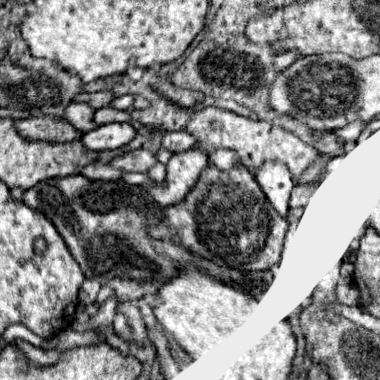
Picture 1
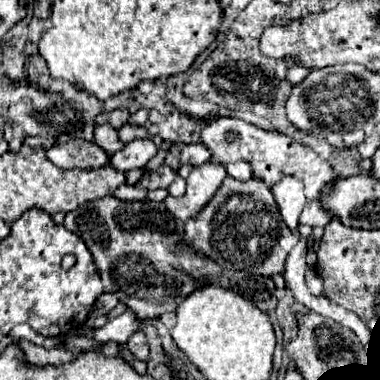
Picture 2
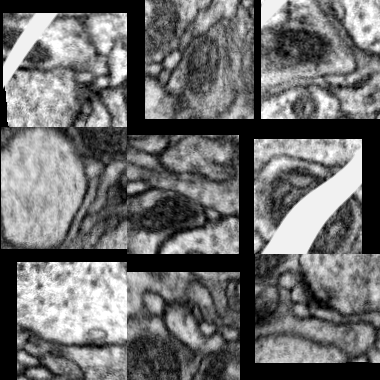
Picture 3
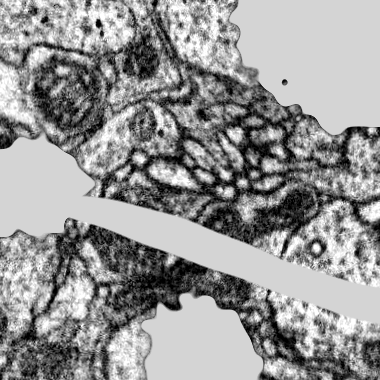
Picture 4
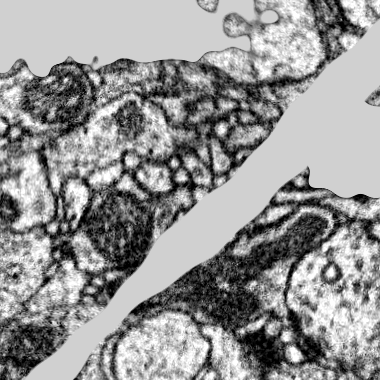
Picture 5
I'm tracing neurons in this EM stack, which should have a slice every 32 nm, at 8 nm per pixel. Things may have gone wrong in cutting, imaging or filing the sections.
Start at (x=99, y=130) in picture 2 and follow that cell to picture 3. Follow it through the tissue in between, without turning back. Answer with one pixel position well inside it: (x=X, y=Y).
(x=154, y=143)

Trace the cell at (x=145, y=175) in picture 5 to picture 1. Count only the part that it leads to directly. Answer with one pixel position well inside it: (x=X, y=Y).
(x=181, y=172)

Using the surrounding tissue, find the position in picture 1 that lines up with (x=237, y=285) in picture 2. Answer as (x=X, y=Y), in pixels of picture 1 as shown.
(x=231, y=281)

